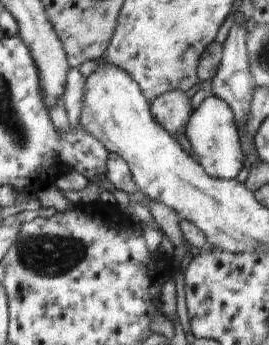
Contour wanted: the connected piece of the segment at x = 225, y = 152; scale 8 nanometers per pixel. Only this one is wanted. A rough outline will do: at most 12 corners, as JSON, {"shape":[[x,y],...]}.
{"shape":[[215,95],[184,132],[210,177],[247,166],[231,107]]}

